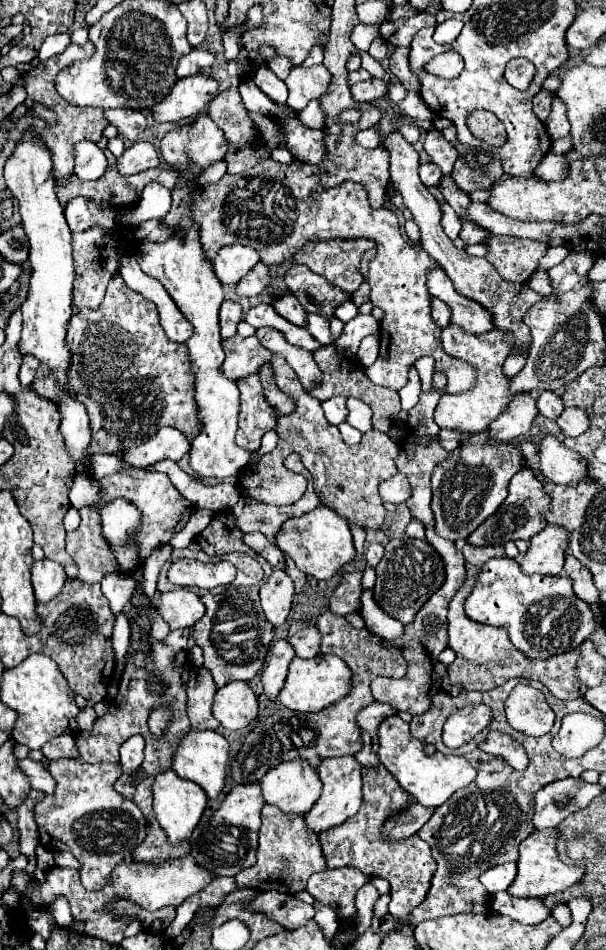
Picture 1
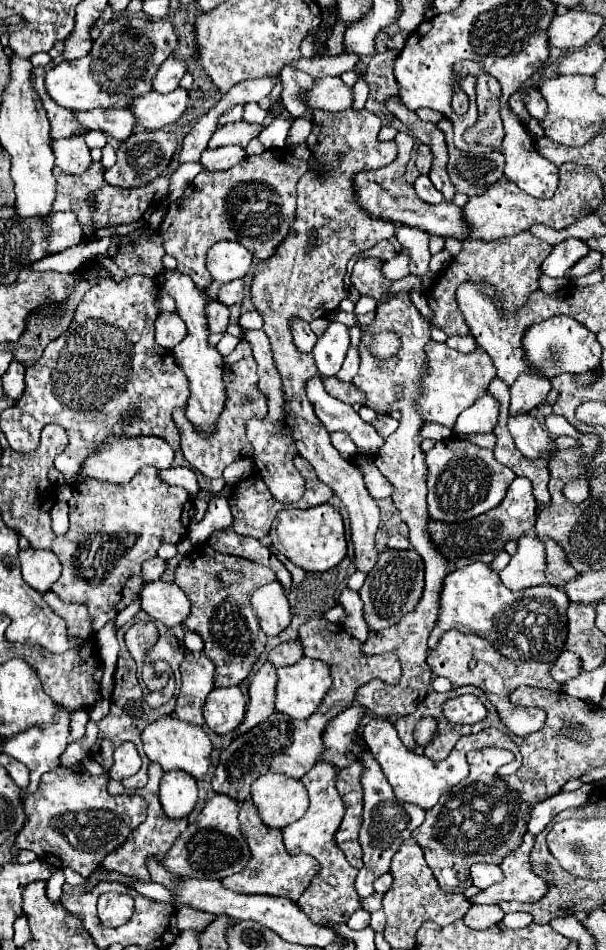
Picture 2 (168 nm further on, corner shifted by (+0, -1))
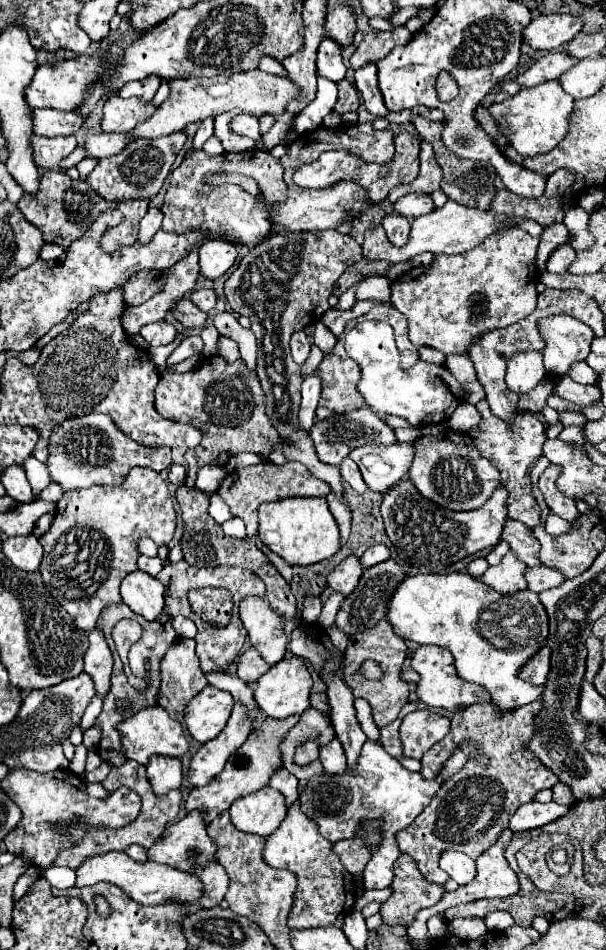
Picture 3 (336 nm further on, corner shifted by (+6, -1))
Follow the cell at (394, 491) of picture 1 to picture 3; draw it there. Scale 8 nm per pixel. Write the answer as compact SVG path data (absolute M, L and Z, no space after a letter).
M349 456L339 464L339 470L341 470L343 480L345 480L355 492L359 492L359 494L361 494L361 492L367 492L367 486L365 486L365 482L363 482L363 478L361 478L361 472L359 472L357 464L351 462Z

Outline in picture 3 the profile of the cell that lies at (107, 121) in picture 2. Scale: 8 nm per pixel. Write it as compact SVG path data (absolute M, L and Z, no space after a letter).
M33 110L33 132L37 136L65 136L77 134L85 128L85 120L79 114L57 110Z

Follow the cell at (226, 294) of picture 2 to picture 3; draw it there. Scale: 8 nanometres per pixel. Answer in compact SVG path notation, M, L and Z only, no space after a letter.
M199 288L199 290L193 290L193 294L189 294L191 302L203 310L203 312L209 312L215 308L215 302L217 302L217 296L213 290L205 290L205 288Z

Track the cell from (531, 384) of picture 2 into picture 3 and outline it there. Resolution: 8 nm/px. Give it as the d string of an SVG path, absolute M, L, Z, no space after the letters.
M525 350L513 354L507 362L507 388L521 394L533 390L541 380L545 378L545 368L543 368L543 358L541 352L537 350Z

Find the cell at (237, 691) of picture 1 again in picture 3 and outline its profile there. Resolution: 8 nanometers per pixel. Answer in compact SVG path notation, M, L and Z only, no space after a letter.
M205 686L185 708L185 726L197 742L213 740L229 720L233 698L229 692Z

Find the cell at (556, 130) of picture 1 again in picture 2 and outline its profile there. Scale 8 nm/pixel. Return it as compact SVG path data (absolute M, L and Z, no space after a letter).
M529 88L527 92L529 92L529 96L527 96L525 102L527 102L529 114L539 118L539 120L543 120L547 116L547 102L545 102L545 98L539 94L537 88Z

